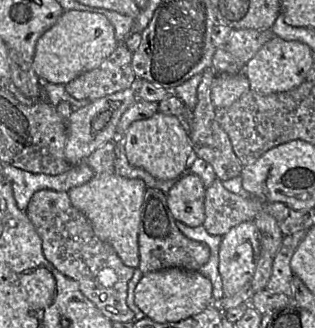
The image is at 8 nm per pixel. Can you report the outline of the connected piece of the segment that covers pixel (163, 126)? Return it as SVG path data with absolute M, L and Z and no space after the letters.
M157 112L134 122L124 133L125 153L129 163L140 167L157 179L167 180L181 175L190 165L193 154L186 124L178 117Z

